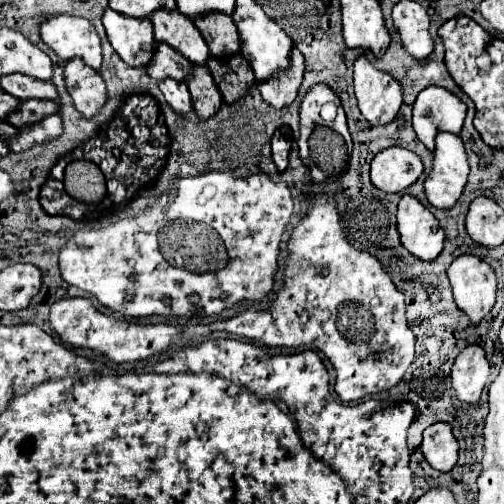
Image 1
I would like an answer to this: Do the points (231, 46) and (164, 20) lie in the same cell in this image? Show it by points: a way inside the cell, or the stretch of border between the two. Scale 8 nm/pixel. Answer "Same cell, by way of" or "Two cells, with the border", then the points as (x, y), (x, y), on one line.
Two cells, with the border (194, 20), (197, 29), (199, 29), (201, 35), (203, 36), (203, 39), (205, 39), (207, 45), (209, 46), (210, 56)

